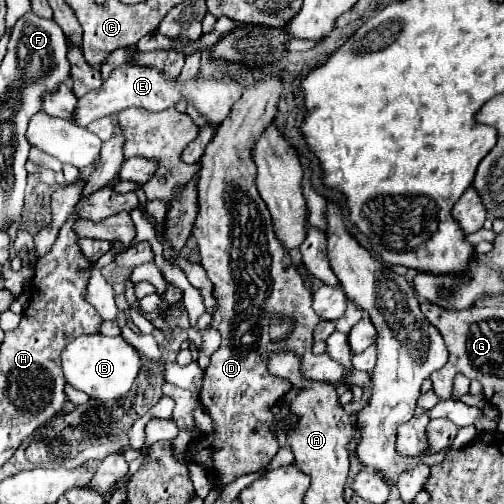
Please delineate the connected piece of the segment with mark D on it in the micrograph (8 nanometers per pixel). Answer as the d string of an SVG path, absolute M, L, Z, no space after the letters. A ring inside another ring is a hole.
M275 72L275 74L259 74L257 80L253 80L253 82L243 90L243 96L235 102L235 106L233 106L229 118L225 118L225 122L221 122L221 124L217 126L215 138L213 138L213 142L209 142L209 146L207 146L207 150L205 150L205 154L203 154L203 158L201 158L201 174L199 174L199 182L197 182L197 204L199 204L199 212L197 212L197 218L195 218L195 224L193 224L193 234L195 234L197 244L199 244L199 250L201 250L201 264L203 264L203 268L207 270L207 276L209 276L209 280L211 280L213 286L215 286L215 288L213 288L213 294L215 294L215 298L219 300L219 306L221 306L219 310L213 312L211 328L217 328L217 330L221 332L223 342L221 342L219 350L211 356L209 366L205 368L203 388L201 388L201 396L199 396L203 408L207 410L207 414L209 414L211 420L213 420L215 432L213 432L213 434L203 434L203 436L195 438L193 442L189 442L189 444L177 454L177 460L179 460L181 464L199 464L199 466L203 466L207 472L211 472L211 474L217 478L217 482L215 482L213 488L217 488L219 494L225 490L225 486L229 486L229 484L231 484L233 480L237 480L239 476L249 474L249 472L257 472L257 470L265 468L265 466L273 460L273 456L277 454L277 450L279 450L279 440L277 440L275 434L271 432L271 424L273 424L273 420L275 420L275 416L273 416L273 412L271 412L271 406L277 404L277 400L281 400L281 398L291 390L291 384L289 384L289 380L279 378L279 376L273 376L273 374L269 372L269 366L267 366L267 364L269 364L269 356L271 356L273 352L277 352L277 350L279 350L279 352L289 352L289 350L291 350L293 354L297 354L299 360L301 360L301 374L303 374L305 378L309 378L309 380L313 378L313 380L339 382L339 380L343 378L343 366L341 366L341 364L337 364L335 360L331 360L327 354L317 354L317 356L315 356L315 354L311 352L313 328L315 328L317 322L319 322L319 316L317 316L317 314L313 312L313 308L311 308L311 292L305 288L301 276L295 272L293 262L291 262L291 256L289 256L289 250L285 250L285 246L283 246L281 240L277 238L277 234L275 234L275 230L273 230L271 214L269 214L269 210L267 210L265 202L261 200L261 196L259 196L259 192L257 192L257 186L255 186L255 174L257 174L257 172L255 172L255 164L253 164L253 158L251 158L251 146L253 146L255 138L259 136L259 132L261 132L261 130L265 128L265 124L267 124L267 120L263 120L263 116L261 116L261 110L273 110L273 112L277 112L277 104L279 104L279 98L281 98L283 82L285 82L285 76L283 76L281 72ZM273 312L277 312L277 314L289 314L289 316L295 318L293 336L289 336L289 338L285 338L285 340L279 340L279 342L271 342L271 338L269 338L269 316L271 316Z

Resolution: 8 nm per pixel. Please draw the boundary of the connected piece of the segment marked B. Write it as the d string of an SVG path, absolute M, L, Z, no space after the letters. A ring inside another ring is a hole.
M91 334L91 336L79 336L75 338L61 354L61 364L67 382L89 394L97 400L121 400L131 390L139 370L141 370L141 356L139 352L125 342L123 336L103 336L103 334Z

